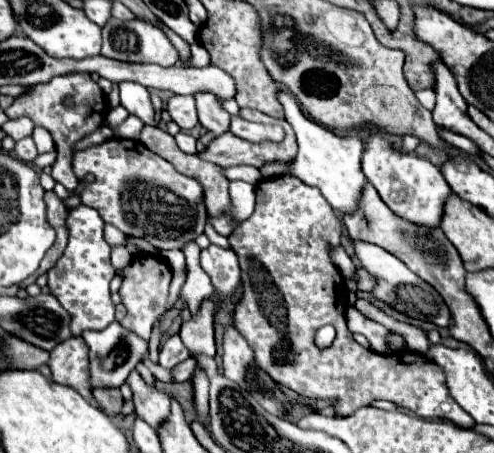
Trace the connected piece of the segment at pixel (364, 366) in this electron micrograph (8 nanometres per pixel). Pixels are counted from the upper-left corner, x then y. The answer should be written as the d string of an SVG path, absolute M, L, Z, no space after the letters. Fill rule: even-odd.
M281 175L281 179L261 179L255 185L255 193L257 205L253 215L233 231L229 243L239 257L245 287L233 321L237 331L255 351L257 365L267 371L277 383L293 389L303 397L335 401L337 415L341 417L351 415L359 407L371 405L371 401L375 399L387 399L397 407L413 411L419 417L447 419L461 428L477 429L473 418L449 395L443 369L427 361L425 355L411 351L379 355L353 341L353 333L347 329L345 321L347 285L331 259L331 249L339 245L343 225L333 207L325 203L321 191L317 191L317 187L301 183L301 179L293 179L293 175ZM321 325L333 325L337 329L337 337L327 349L317 349L315 345L315 333Z

